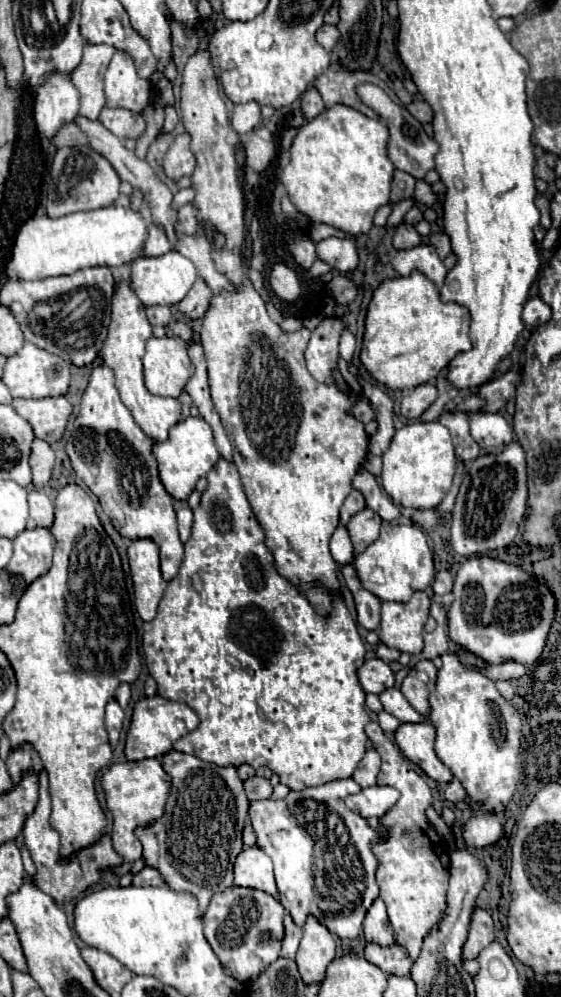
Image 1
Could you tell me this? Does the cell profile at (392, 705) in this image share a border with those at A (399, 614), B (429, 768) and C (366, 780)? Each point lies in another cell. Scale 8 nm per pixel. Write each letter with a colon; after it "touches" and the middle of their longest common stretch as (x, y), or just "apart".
A: apart
B: touches (413, 722)
C: apart

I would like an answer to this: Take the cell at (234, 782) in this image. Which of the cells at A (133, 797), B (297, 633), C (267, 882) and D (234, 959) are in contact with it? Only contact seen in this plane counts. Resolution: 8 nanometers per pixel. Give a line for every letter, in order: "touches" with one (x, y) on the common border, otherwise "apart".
A: touches (163, 810)
B: touches (204, 760)
C: touches (233, 864)
D: touches (214, 895)

